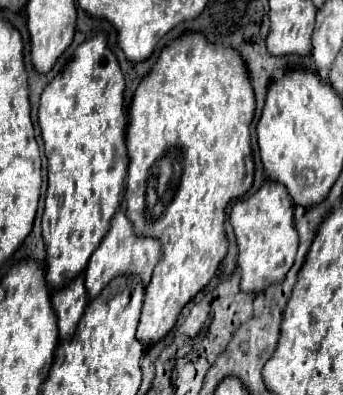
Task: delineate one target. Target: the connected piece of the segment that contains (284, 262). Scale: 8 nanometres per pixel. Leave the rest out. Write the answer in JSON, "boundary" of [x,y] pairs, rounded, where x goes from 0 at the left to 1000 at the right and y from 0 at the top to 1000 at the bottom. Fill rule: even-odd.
{"boundary":[[[776,458],[752,489],[676,519],[671,565],[694,605],[694,676],[706,691],[700,732],[758,742],[781,722],[828,706],[857,666],[869,595],[857,580],[857,514],[822,468]]]}

